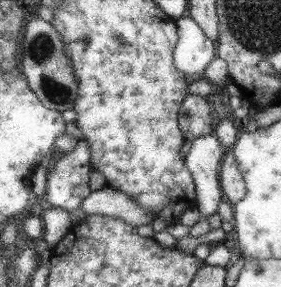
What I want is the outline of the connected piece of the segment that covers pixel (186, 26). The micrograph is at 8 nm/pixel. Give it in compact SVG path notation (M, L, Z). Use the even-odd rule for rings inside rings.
M191 17L176 19L176 25L179 27L179 40L175 48L176 67L181 69L186 78L190 78L190 76L195 74L202 76L209 62L216 56L216 43L205 35Z

